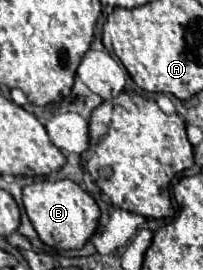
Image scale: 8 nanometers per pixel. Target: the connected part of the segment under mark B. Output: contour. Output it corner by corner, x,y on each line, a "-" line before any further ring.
43,180
23,188
25,212
39,234
41,242
57,250
79,250
93,236
99,222
99,208
95,200
73,180

